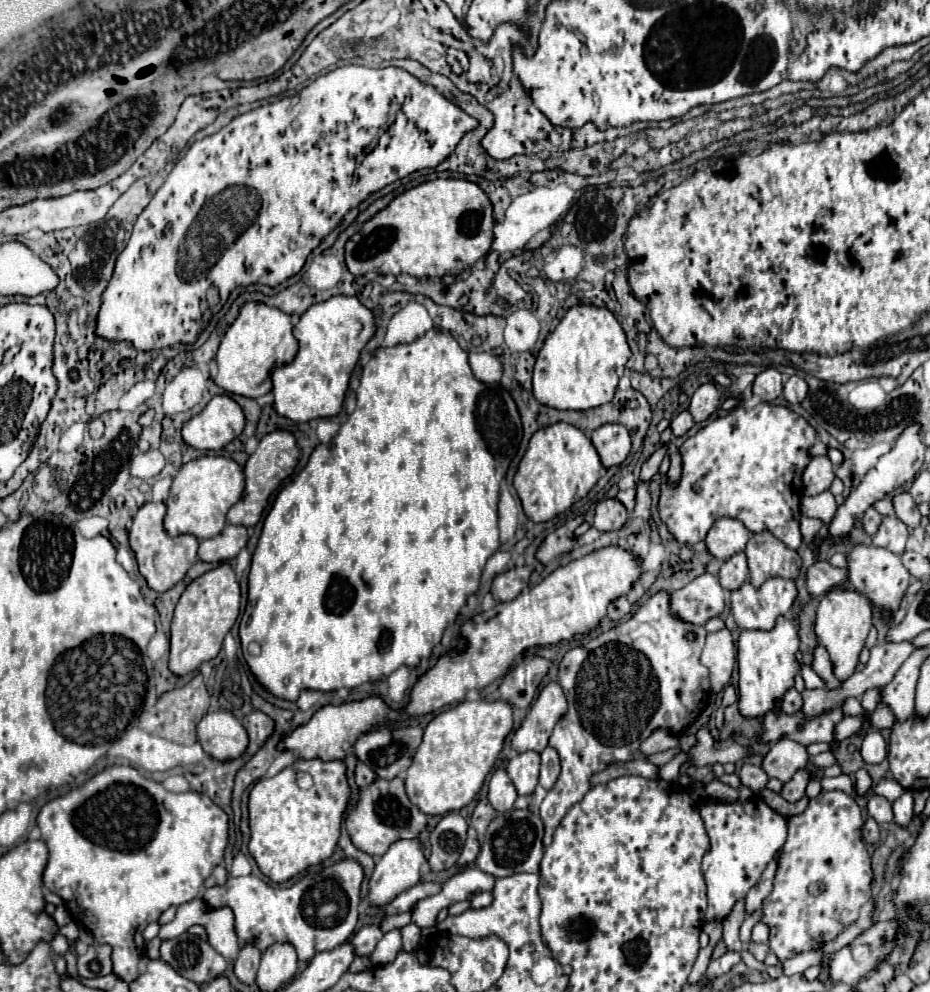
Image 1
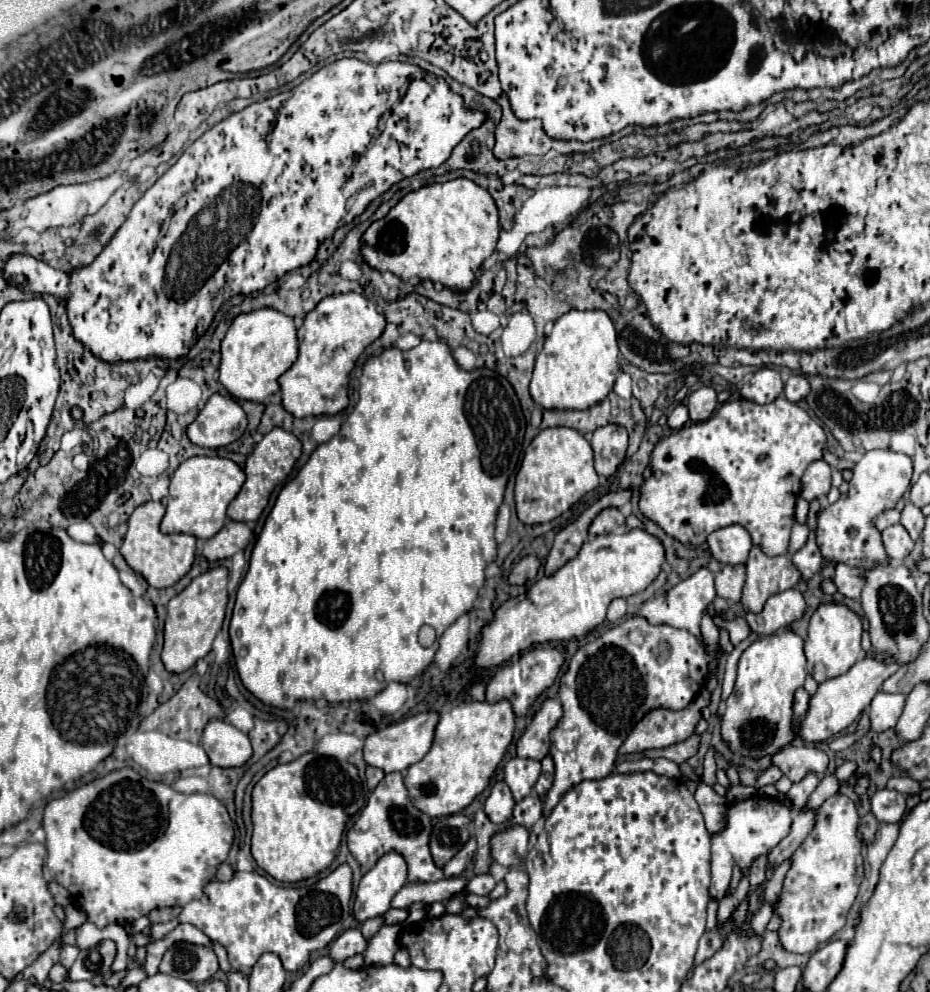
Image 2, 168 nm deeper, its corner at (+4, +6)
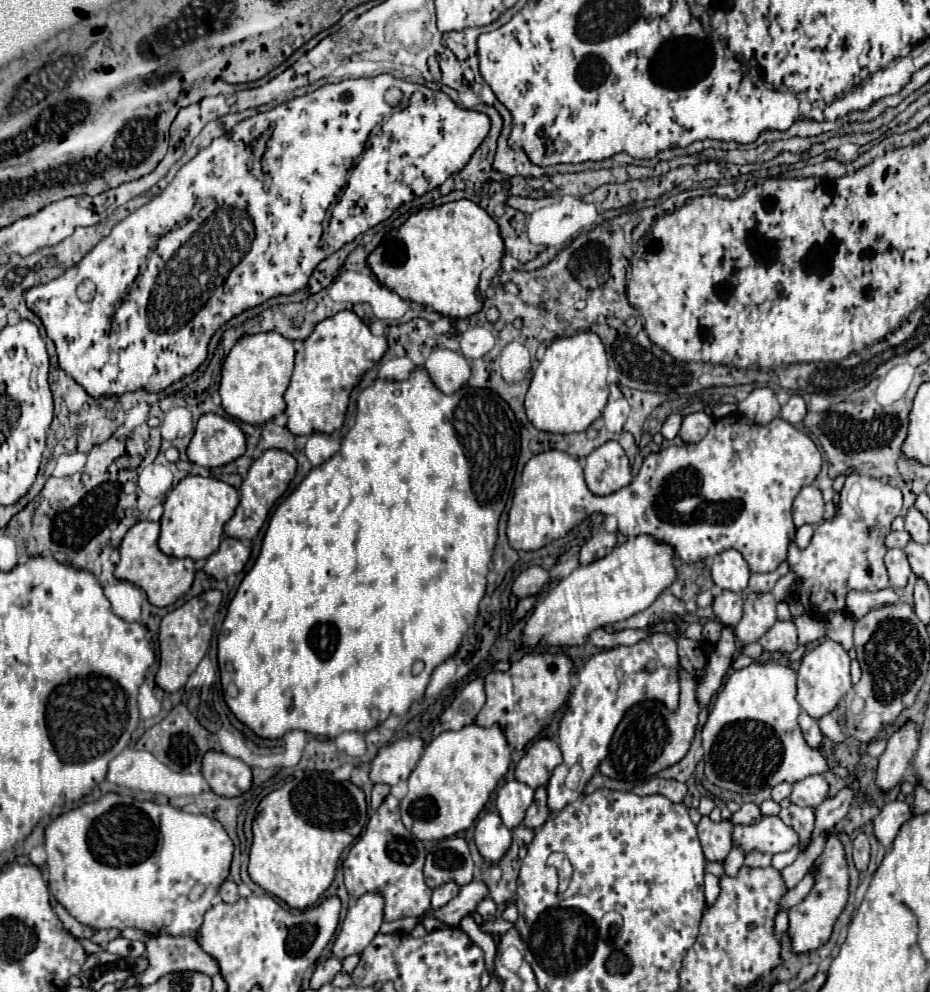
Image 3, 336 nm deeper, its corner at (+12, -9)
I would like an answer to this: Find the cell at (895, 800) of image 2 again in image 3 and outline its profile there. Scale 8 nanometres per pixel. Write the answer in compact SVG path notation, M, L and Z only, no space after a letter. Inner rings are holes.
M894 801L894 803L886 803L882 807L882 811L878 813L878 817L874 819L874 835L876 839L890 849L892 841L896 839L900 827L912 817L912 809L908 803L904 801Z

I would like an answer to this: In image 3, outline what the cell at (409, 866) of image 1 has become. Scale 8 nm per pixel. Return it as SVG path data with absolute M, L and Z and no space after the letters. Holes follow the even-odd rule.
M378 893L362 895L352 909L348 909L340 933L332 945L332 955L338 959L360 955L376 937L382 925L384 899Z

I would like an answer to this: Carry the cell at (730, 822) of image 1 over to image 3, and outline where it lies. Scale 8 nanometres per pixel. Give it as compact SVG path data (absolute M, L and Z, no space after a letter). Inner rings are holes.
M764 817L754 825L736 825L734 845L740 845L744 853L758 849L774 855L798 845L798 833L790 825L782 823L780 817Z

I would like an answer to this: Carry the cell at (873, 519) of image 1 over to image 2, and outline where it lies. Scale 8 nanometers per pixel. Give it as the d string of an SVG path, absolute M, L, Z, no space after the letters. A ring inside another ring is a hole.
M884 510L882 514L878 514L878 516L874 518L874 526L876 526L878 530L884 530L886 526L896 524L898 520L900 520L900 512L898 512L898 510Z

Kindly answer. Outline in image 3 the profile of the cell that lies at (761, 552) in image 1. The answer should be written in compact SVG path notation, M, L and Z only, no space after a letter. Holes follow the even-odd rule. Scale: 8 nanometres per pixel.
M754 593L744 599L744 617L736 625L742 645L756 643L776 623L776 601L772 593Z

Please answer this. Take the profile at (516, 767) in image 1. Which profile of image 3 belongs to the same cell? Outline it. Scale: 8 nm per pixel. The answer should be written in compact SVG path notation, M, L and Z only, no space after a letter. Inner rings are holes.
M508 781L500 787L498 797L496 797L496 807L502 817L502 823L508 829L514 829L522 823L526 809L534 801L534 789L526 787L524 783L518 781Z

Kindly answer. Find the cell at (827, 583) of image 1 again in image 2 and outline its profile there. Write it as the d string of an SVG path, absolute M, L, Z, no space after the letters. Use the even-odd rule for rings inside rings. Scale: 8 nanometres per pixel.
M844 562L836 564L836 572L832 578L834 586L838 588L838 592L846 598L860 598L862 592L862 570L848 566Z

